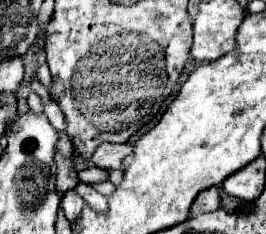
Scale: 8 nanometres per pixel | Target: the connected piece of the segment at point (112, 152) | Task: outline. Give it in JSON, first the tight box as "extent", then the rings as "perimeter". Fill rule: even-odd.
{"extent":[75,143,133,171],"perimeter":[[[101,143],[101,147],[97,147],[97,151],[93,153],[93,157],[89,161],[83,163],[75,163],[75,169],[81,171],[85,167],[111,167],[111,169],[123,169],[123,161],[127,155],[133,153],[133,145],[131,143]]]}

